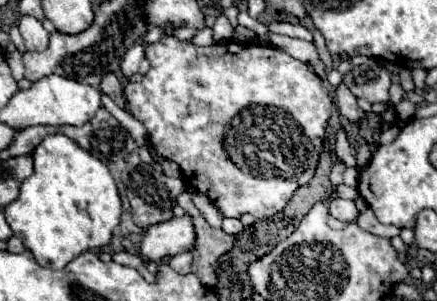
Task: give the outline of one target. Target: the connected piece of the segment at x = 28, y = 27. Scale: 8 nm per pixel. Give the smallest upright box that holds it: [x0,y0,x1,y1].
[19,16,49,52]

